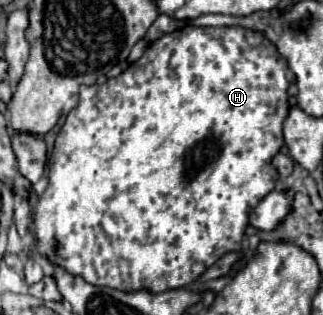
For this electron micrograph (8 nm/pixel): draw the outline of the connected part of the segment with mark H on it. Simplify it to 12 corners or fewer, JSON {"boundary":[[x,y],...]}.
{"boundary":[[186,25],[80,103],[36,253],[156,293],[240,251],[290,77]]}

